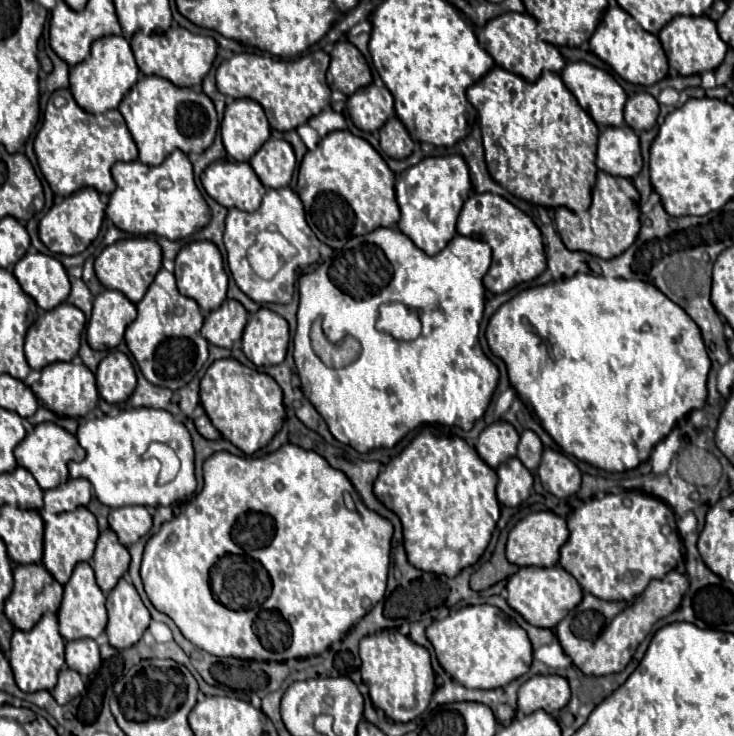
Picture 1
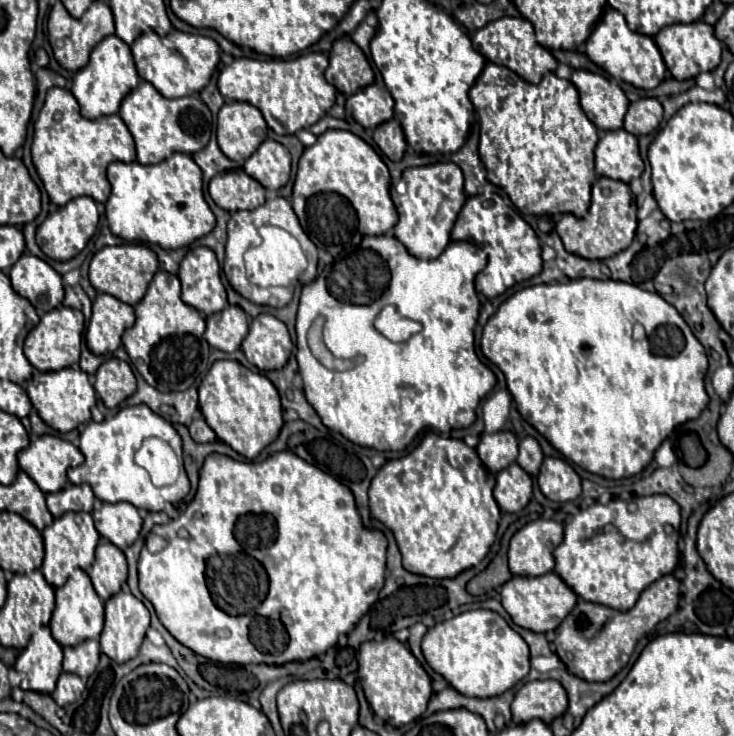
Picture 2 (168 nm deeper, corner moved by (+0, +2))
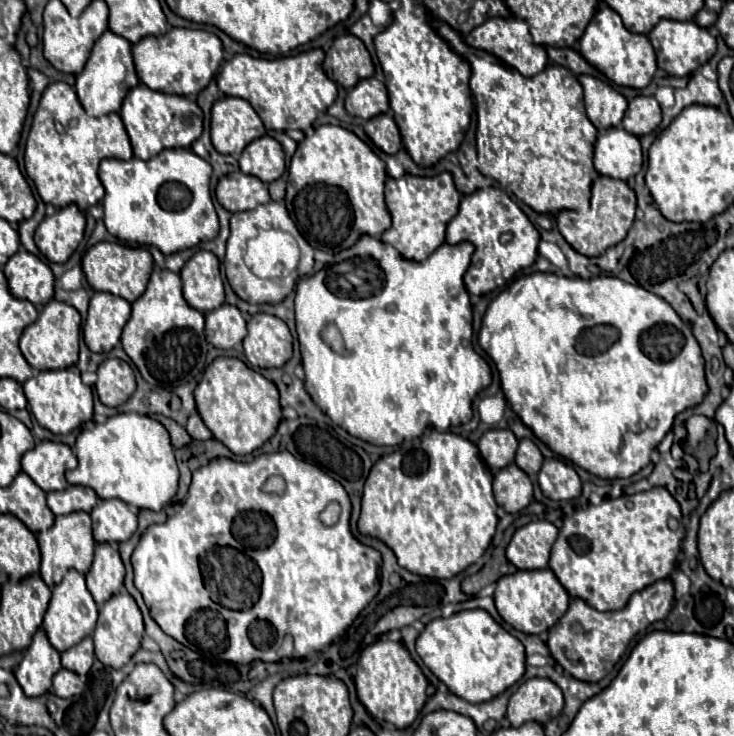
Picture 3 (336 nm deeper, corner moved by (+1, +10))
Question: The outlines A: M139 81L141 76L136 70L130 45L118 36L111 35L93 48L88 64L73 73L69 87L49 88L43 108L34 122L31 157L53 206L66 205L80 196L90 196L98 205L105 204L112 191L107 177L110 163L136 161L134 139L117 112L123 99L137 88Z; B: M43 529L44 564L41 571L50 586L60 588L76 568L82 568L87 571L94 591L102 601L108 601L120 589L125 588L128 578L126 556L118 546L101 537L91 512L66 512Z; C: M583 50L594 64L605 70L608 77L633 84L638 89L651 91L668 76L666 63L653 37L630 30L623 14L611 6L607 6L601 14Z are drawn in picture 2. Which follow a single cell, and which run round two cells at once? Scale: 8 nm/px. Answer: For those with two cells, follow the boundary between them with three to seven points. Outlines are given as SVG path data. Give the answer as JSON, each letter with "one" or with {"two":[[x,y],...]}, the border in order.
{"A":{"two":[[69,87],[80,106],[80,112],[85,117],[95,118],[100,115],[116,113]]},"B":{"two":[[101,537],[95,545],[93,551],[94,559],[87,571]]},"C":"one"}

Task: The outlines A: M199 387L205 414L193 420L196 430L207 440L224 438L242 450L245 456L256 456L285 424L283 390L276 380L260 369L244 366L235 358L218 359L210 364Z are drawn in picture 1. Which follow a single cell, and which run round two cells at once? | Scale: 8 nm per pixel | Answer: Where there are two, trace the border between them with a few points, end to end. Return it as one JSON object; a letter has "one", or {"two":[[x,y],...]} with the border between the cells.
{"A":{"two":[[205,414],[212,425],[221,437]]}}

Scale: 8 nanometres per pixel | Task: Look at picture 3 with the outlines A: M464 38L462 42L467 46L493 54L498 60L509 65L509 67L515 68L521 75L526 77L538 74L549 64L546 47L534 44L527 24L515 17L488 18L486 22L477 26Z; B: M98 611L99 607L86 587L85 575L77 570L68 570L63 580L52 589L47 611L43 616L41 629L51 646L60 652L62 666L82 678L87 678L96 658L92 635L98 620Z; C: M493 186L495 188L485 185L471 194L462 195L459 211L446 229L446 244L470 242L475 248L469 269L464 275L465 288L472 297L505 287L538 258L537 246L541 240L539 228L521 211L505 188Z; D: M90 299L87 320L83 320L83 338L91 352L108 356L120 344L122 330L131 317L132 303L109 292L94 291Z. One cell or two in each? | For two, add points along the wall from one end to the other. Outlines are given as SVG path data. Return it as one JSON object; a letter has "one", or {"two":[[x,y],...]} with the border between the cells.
{"A":"one","B":{"two":[[91,637],[83,637],[60,653]]},"C":"one","D":"one"}

